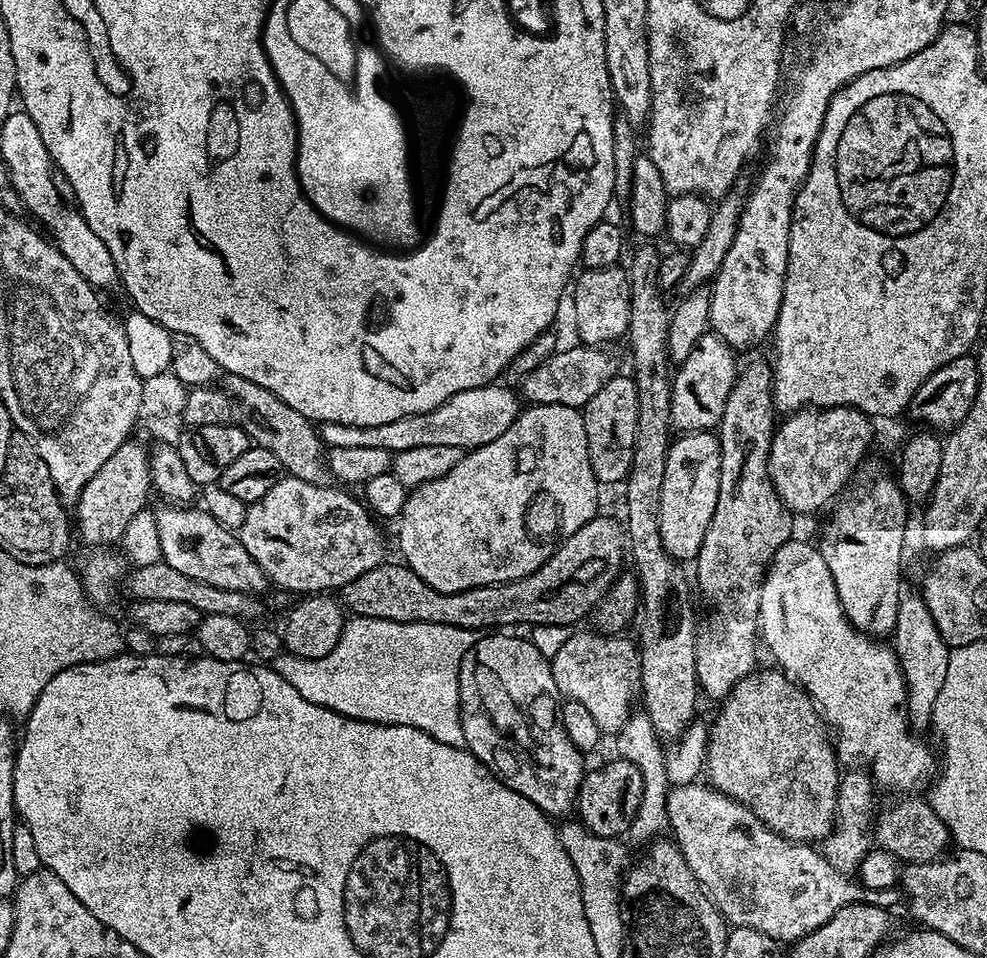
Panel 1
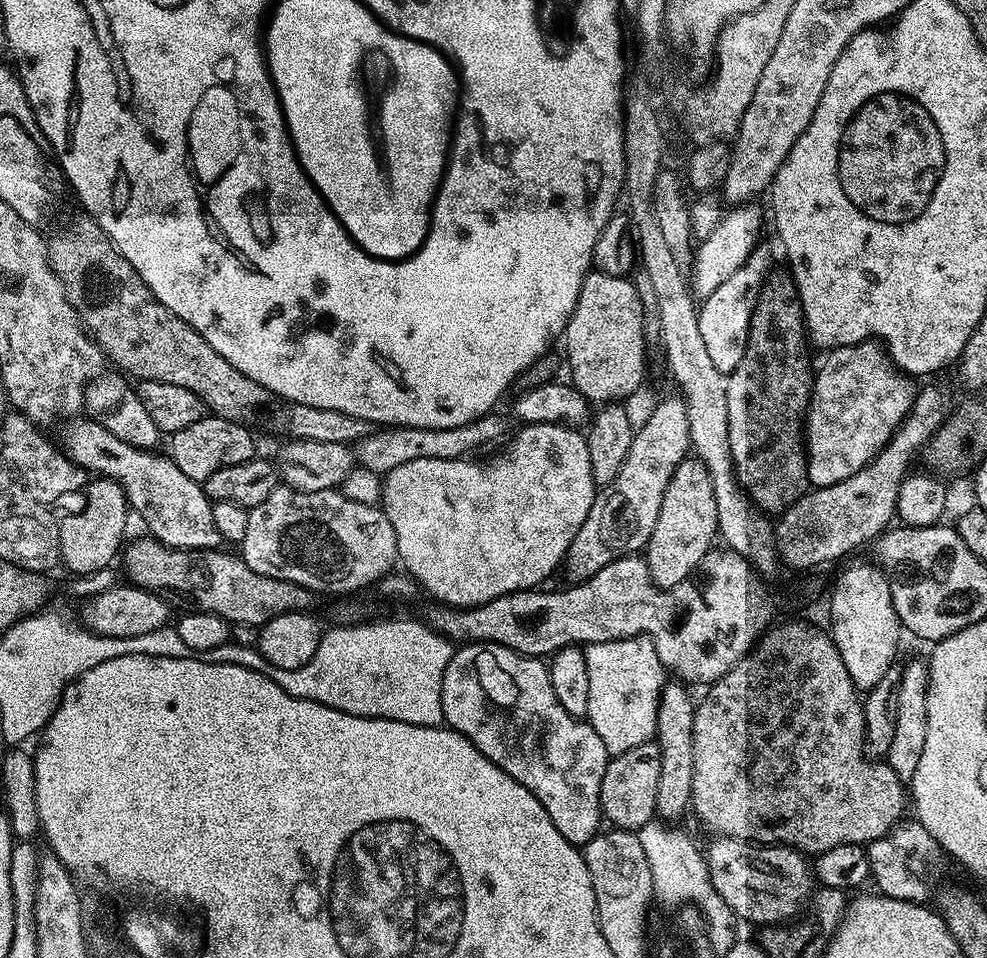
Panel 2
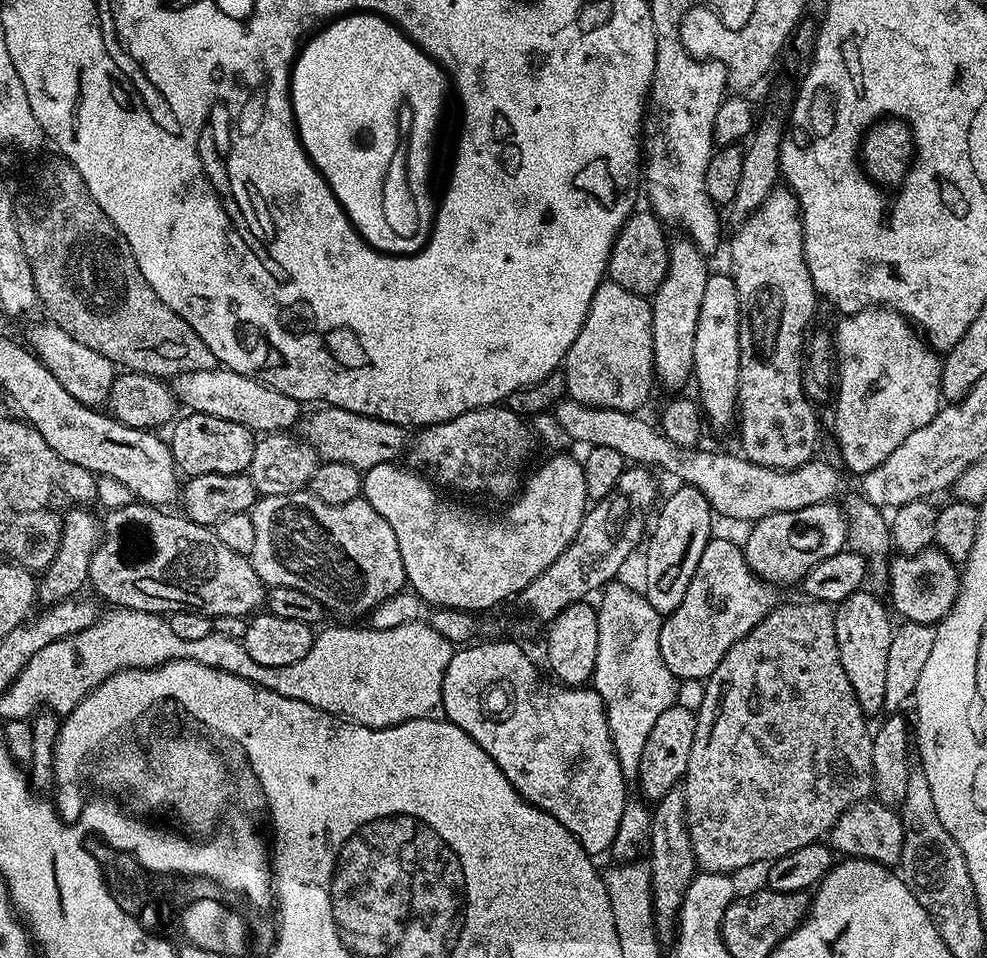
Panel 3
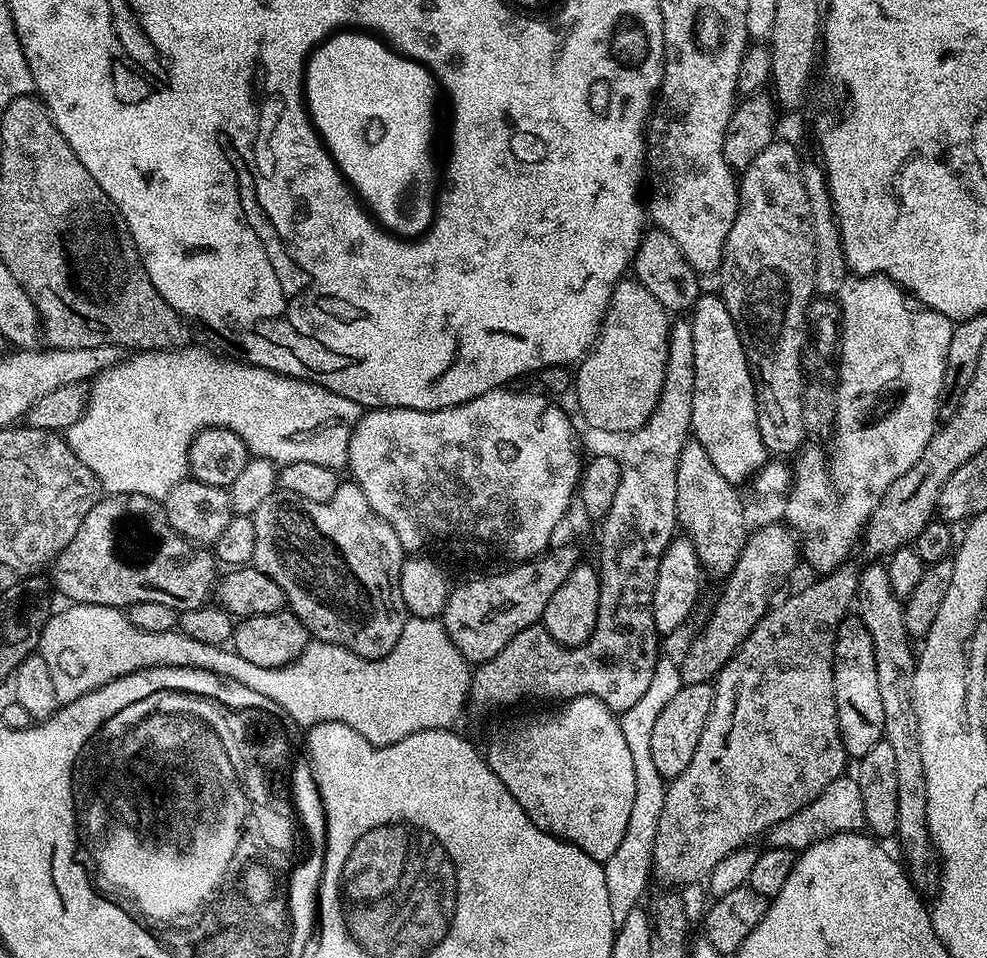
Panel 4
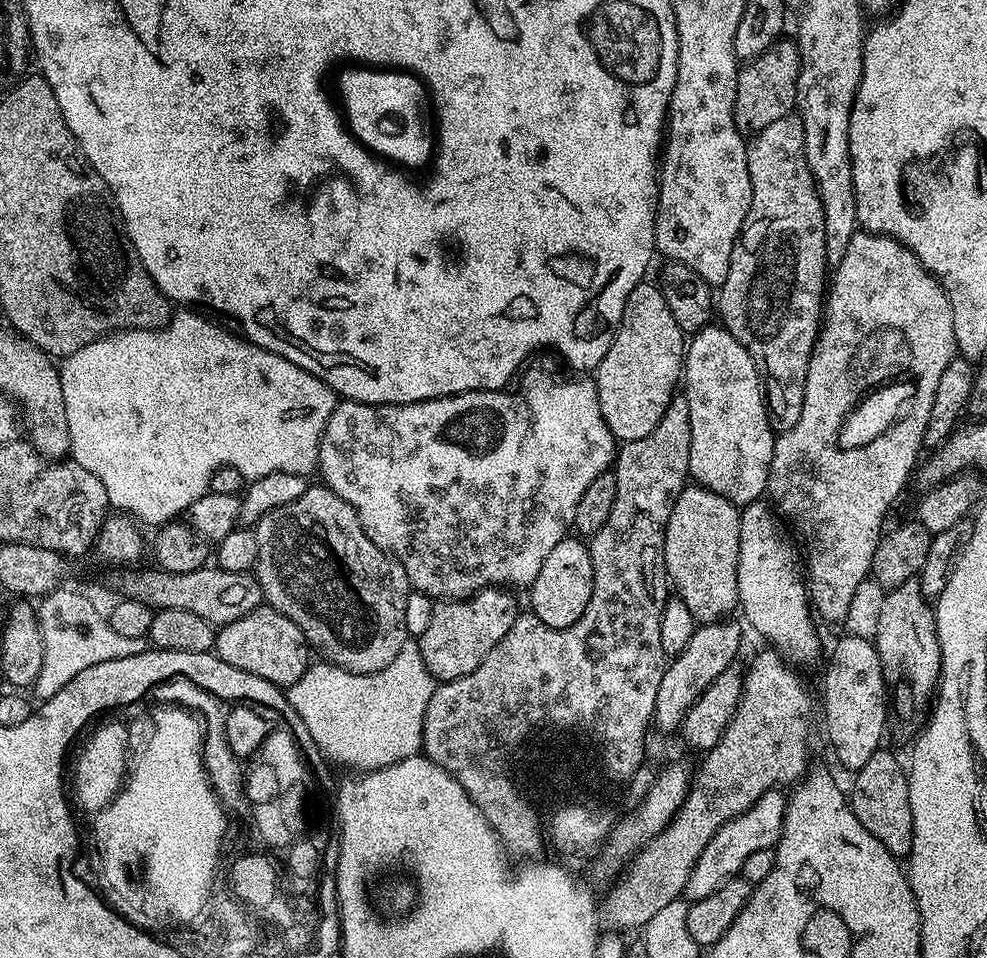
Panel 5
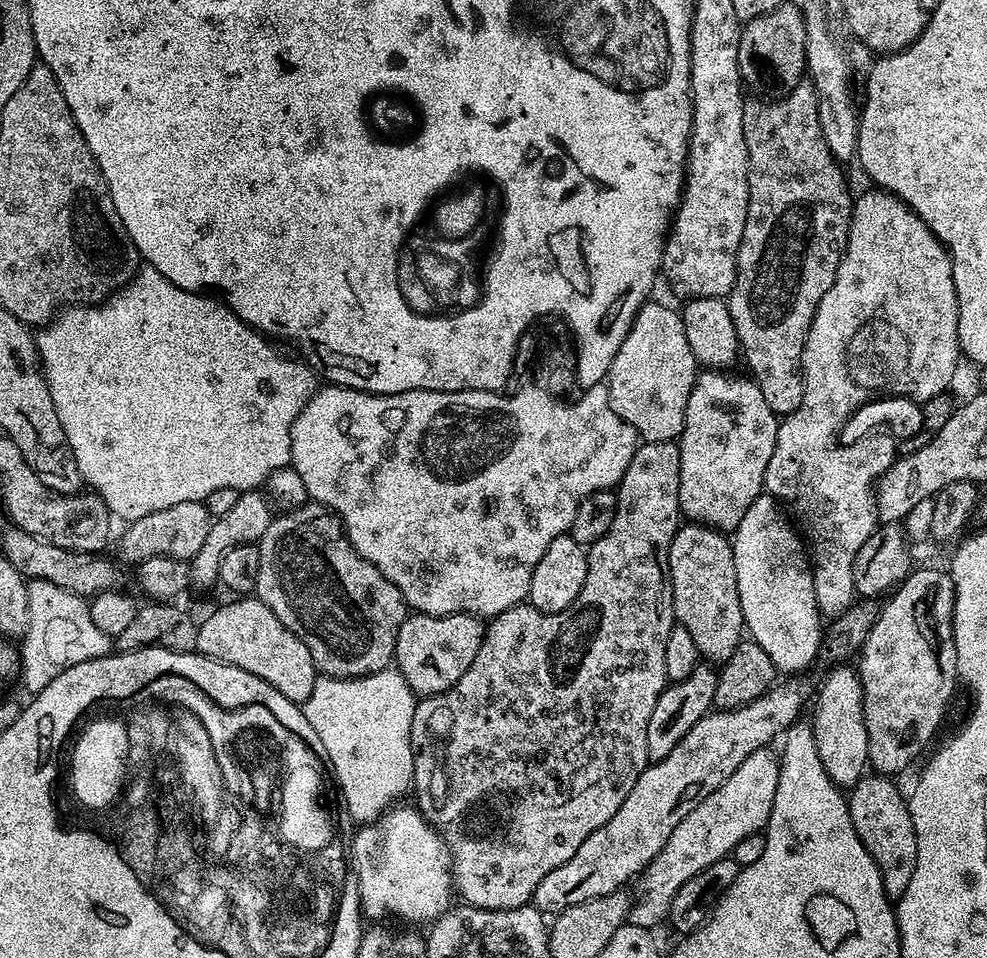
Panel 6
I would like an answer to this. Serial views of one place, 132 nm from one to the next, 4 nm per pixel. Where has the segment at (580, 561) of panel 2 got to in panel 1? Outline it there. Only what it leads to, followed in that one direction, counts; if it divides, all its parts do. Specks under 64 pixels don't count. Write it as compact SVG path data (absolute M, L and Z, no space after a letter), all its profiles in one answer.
M709 330L702 338L698 338L698 346L690 350L686 362L682 362L675 369L672 377L672 401L670 402L670 414L672 415L672 426L677 433L707 432L719 429L722 422L722 414L726 410L726 400L730 398L730 390L734 386L738 375L737 353L721 336Z

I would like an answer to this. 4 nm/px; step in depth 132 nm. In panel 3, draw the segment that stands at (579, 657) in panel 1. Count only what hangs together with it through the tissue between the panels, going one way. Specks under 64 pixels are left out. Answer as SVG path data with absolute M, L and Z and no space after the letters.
M620 578L611 580L598 596L598 658L594 662L590 684L604 703L618 762L625 777L632 778L640 771L642 749L646 746L646 738L650 738L654 722L658 722L658 714L677 703L678 681L674 674L670 674L666 662L662 662L662 614L654 610L637 589L635 592L622 581Z

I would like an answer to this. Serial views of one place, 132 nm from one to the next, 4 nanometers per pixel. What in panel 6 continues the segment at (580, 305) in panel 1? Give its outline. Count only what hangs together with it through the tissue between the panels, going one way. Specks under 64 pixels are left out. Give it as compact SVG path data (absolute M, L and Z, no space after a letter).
M649 299L638 310L606 377L610 406L644 442L679 441L686 422L686 402L696 385L698 365L679 311Z

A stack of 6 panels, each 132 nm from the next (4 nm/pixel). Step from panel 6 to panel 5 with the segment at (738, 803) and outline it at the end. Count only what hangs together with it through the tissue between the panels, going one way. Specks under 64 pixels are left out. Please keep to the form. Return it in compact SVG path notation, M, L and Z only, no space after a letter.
M779 787L769 788L766 794L762 794L762 798L758 798L758 802L754 802L754 806L750 806L750 810L723 824L718 834L706 842L706 850L702 850L698 862L694 862L694 870L690 870L690 878L684 887L684 900L701 900L714 894L714 890L721 888L726 881L740 876L742 864L746 858L750 858L750 854L767 848L775 849L784 829L786 807L785 793L780 792L783 791Z

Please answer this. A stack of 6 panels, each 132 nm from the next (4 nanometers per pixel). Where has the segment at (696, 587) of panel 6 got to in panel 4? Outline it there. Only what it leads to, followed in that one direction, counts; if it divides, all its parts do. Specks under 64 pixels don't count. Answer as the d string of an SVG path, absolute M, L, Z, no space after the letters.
M689 438L678 454L678 502L676 503L676 523L679 531L694 546L700 559L700 567L705 573L719 578L727 578L734 562L744 549L744 504L740 501L741 489L732 484L710 462L702 442Z

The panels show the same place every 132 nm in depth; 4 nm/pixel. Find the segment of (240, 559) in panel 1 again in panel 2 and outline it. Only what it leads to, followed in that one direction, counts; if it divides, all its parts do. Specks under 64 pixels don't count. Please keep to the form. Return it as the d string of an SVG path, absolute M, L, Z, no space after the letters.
M80 422L69 423L72 425L64 432L63 451L89 473L118 481L124 487L129 509L146 518L151 539L161 540L168 548L184 548L188 552L221 547L218 526L214 526L213 501L197 481L186 478L186 474L174 466L171 458L164 454L156 456L160 454L147 448L130 446L130 442L122 442L122 438L114 438L99 422L76 423Z

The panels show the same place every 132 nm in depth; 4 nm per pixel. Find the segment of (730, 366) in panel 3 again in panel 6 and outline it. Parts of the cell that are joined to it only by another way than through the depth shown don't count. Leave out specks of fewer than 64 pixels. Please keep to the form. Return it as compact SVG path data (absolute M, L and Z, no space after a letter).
M704 370L697 375L690 402L686 402L686 422L678 441L678 502L681 513L689 521L719 528L725 534L735 533L738 522L742 522L742 514L746 514L762 494L764 471L766 466L770 466L770 454L774 454L780 429L780 420L770 406L766 406L766 398L762 398L762 390L758 390L756 381L751 378L743 380L732 374L728 370Z

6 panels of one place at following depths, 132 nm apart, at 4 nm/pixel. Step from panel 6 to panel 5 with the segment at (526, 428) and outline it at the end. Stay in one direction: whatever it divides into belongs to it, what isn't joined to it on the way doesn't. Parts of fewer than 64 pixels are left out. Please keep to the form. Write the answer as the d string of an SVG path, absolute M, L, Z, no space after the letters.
M532 366L517 392L460 392L457 396L439 396L436 400L413 404L359 404L357 400L344 400L337 403L334 414L330 414L330 422L326 422L326 430L320 439L318 476L324 479L321 480L323 487L354 506L358 522L362 522L362 530L366 530L366 538L404 567L409 585L415 591L431 596L433 601L466 600L483 588L497 586L507 586L512 590L527 589L534 578L538 578L538 570L542 570L546 554L550 554L550 550L569 535L574 510L578 510L578 502L586 486L590 486L598 474L613 467L618 451L618 441L606 426L598 406L595 379L564 380L559 384L556 378Z

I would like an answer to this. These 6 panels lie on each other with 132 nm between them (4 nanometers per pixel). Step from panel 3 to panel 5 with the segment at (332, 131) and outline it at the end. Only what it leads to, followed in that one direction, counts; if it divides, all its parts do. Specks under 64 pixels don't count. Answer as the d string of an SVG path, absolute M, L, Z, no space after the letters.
M348 66L344 73L340 76L340 100L338 96L338 104L342 109L342 115L347 123L348 131L356 134L359 133L360 128L360 100L385 100L386 103L392 104L396 99L404 100L404 116L376 116L372 120L372 144L370 148L373 153L379 154L381 157L387 158L393 165L399 166L401 169L409 170L408 168L420 168L424 163L427 165L434 156L434 136L428 133L428 120L430 124L430 96L426 91L426 85L423 80L418 76L413 76L411 72L405 72L403 70L385 70L379 66Z

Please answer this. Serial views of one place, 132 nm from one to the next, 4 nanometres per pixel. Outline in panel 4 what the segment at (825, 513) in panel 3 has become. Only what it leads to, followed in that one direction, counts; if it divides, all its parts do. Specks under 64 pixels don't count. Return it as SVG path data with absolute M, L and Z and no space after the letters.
M787 523L764 524L744 541L744 549L734 562L730 574L723 581L724 589L716 600L712 617L704 629L692 640L688 653L679 657L680 679L684 684L706 684L730 662L730 658L742 646L742 642L754 630L754 626L768 613L773 603L772 591L791 574L802 560L802 548L798 537Z

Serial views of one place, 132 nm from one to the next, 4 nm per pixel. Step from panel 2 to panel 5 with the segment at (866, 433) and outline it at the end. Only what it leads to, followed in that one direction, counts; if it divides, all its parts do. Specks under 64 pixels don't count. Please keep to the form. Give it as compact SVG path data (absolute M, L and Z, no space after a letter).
M858 230L850 238L850 244L846 246L846 254L842 254L842 262L834 266L834 271L830 276L830 287L826 292L826 303L822 309L822 323L820 335L816 337L816 347L812 350L812 357L808 363L808 373L806 374L806 394L802 398L802 415L798 422L790 430L779 433L774 446L774 454L770 462L770 474L768 475L767 495L772 496L771 503L778 509L779 515L790 525L791 531L798 537L802 545L802 556L806 561L806 583L808 586L808 598L815 615L821 621L829 620L836 624L839 620L844 620L848 616L848 611L852 608L852 603L856 600L856 591L860 588L860 583L869 579L872 571L872 559L876 553L876 546L880 542L882 533L885 531L884 519L888 516L888 511L892 508L892 503L900 496L903 490L914 476L914 469L922 456L924 448L924 425L912 420L900 418L889 429L887 435L876 437L868 445L858 446L856 449L846 450L839 446L839 430L843 426L845 418L851 414L852 409L860 403L865 396L875 389L889 382L899 381L901 378L911 378L916 385L916 396L924 402L931 401L933 394L938 390L938 382L942 378L942 370L950 366L950 362L957 355L956 335L954 334L954 314L942 286L936 281L929 272L918 262L916 255L910 251L905 244L890 236L877 234L875 232L865 232Z

